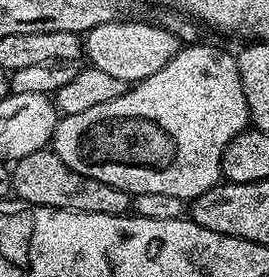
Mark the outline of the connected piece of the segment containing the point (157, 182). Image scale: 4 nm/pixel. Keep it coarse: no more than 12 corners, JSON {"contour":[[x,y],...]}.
{"contour":[[190,43],[63,116],[54,153],[190,203],[251,124],[237,56]]}

